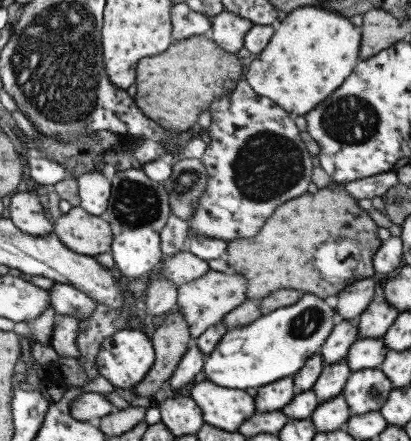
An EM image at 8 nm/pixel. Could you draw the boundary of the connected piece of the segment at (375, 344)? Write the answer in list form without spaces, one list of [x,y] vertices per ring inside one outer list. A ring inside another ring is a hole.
[[[360,337],[350,346],[345,360],[351,372],[363,368],[379,368],[385,359],[387,349],[383,338]]]

